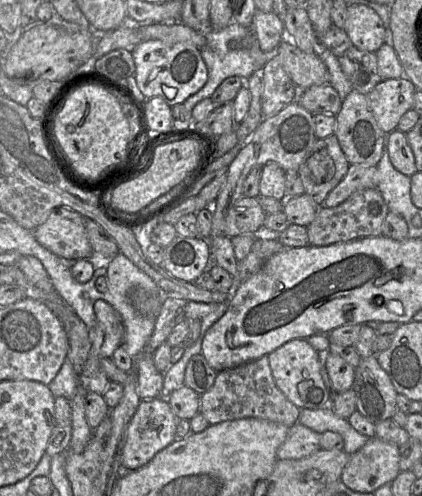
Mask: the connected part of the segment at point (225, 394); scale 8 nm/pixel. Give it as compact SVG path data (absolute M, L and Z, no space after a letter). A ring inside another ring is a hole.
M263 356L236 368L217 372L211 388L201 394L199 413L209 425L243 418L259 418L290 427L298 422L300 408L277 388L268 356Z

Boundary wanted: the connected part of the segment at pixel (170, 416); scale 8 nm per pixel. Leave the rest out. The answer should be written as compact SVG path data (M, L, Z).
M154 398L142 400L127 428L127 436L121 456L123 471L131 471L143 467L158 452L173 443L176 440L178 420L165 399Z

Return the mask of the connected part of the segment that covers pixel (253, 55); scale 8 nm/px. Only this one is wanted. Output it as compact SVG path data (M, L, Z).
M230 22L222 29L212 29L205 35L206 41L204 46L200 49L201 57L206 65L208 77L204 86L195 94L188 97L183 104L192 111L193 107L201 100L209 98L216 88L228 77L238 76L244 80L248 79L254 72L262 71L263 66L267 62L271 54L265 54L260 49L258 40L252 38L252 46L247 49L232 50L228 47L230 41L235 39L242 39L248 34L249 29Z

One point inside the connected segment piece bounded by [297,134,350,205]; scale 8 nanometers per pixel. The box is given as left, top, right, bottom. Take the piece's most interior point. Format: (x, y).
(322, 170)

